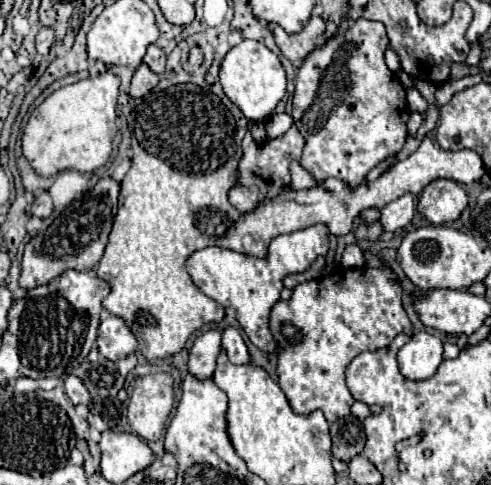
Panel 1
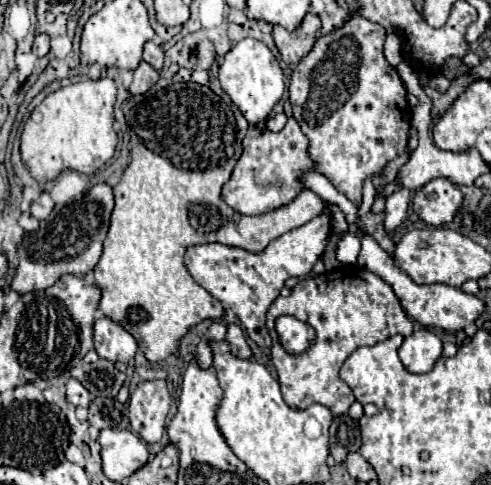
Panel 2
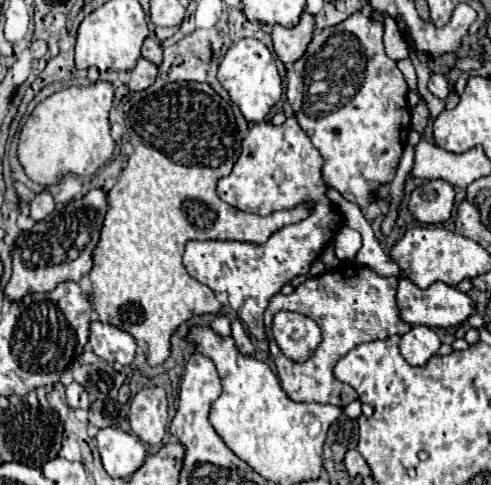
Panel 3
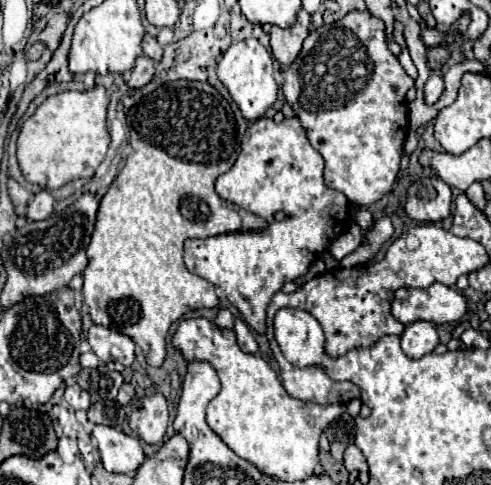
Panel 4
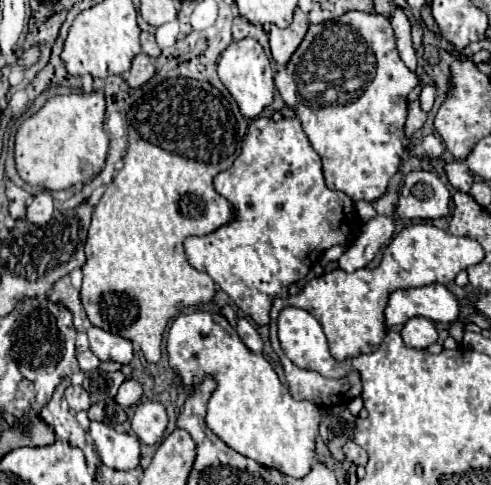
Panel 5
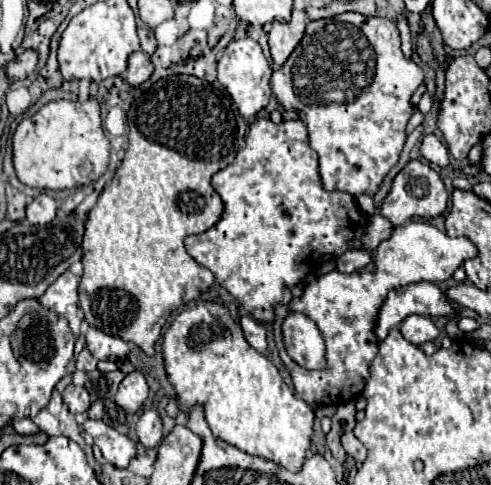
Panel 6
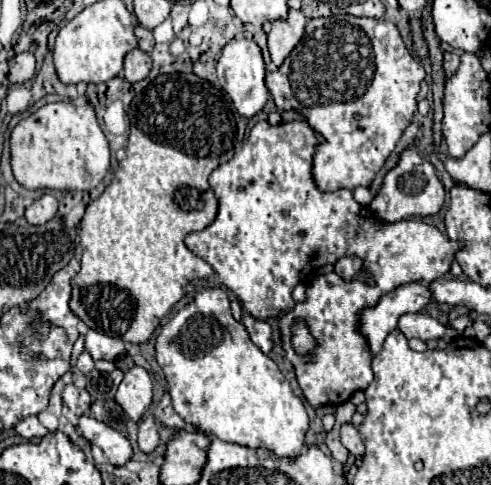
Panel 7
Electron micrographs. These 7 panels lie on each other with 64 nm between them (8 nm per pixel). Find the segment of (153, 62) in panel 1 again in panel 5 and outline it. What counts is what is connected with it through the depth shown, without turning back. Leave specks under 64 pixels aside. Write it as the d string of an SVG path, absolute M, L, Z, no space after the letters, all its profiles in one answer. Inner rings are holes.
M142 32L140 42L142 42L142 52L144 54L148 54L150 58L160 56L160 48L158 48L158 44L156 44L156 40L154 40L154 36L150 32Z

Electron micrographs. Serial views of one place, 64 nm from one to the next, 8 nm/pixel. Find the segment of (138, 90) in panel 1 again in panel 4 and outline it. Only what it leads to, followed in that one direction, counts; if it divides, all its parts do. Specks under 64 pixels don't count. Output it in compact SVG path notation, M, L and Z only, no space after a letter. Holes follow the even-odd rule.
M140 56L140 58L136 60L132 72L130 72L128 86L130 86L130 88L142 88L142 86L146 86L146 84L152 80L152 76L154 76L154 66L156 66L156 64L154 64L148 56Z

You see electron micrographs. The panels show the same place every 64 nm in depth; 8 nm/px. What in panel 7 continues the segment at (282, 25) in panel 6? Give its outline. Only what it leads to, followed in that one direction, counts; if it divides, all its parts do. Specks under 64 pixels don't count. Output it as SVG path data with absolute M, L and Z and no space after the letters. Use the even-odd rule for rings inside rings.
M290 10L286 20L274 20L272 30L268 32L268 48L272 62L280 66L284 58L292 52L292 48L300 42L304 34L306 18L300 10Z

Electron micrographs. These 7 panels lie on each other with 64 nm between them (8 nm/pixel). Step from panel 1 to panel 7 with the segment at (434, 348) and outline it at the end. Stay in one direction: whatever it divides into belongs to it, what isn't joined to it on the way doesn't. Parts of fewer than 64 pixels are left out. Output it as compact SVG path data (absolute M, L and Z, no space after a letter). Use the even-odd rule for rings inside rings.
M418 312L418 314L404 314L398 322L398 330L406 338L420 338L420 340L452 340L454 330L450 326L440 324L436 318ZM416 316L416 318L414 318Z

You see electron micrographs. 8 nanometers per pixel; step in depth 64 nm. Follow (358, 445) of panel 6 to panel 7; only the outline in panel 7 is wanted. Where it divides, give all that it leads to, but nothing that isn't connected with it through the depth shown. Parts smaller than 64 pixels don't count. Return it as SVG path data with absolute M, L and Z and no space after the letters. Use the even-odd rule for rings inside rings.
M344 424L342 430L340 430L340 436L342 436L342 444L348 448L350 454L354 454L356 458L362 458L364 456L364 442L362 442L356 426Z

